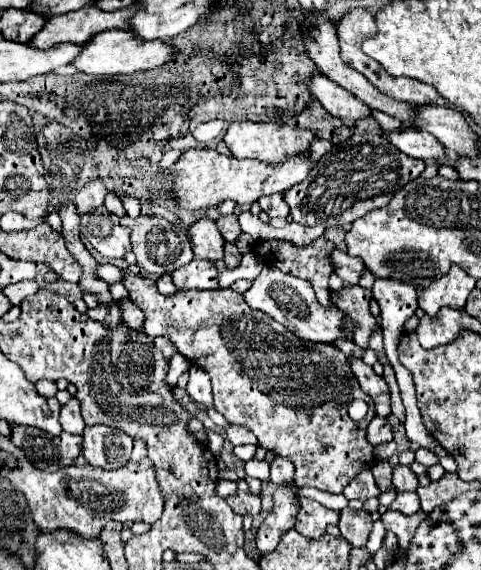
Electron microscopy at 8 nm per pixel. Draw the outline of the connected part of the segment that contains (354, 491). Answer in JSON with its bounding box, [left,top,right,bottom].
[344,470,380,500]

